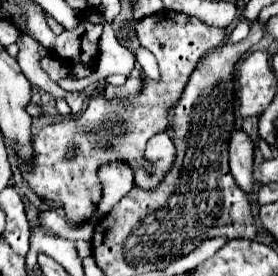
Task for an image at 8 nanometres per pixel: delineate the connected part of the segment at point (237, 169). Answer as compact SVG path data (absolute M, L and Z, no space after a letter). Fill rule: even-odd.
M233 129L229 141L229 167L243 191L253 191L253 141L245 131Z

